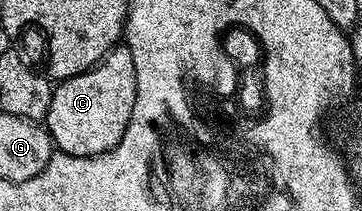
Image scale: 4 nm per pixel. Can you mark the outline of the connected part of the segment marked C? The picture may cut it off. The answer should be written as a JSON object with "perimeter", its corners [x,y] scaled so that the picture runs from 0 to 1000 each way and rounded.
{"perimeter":[[[331,209],[315,218],[254,332],[177,370],[144,422],[124,592],[141,630],[149,706],[204,749],[301,720],[345,645],[345,607],[356,607],[367,474],[378,474],[367,246],[356,246],[348,209]]]}

